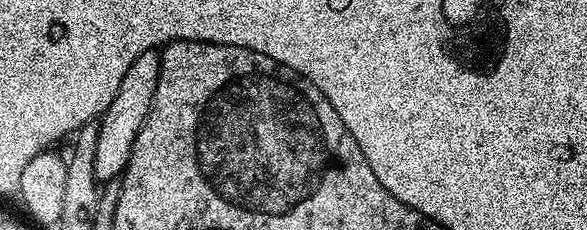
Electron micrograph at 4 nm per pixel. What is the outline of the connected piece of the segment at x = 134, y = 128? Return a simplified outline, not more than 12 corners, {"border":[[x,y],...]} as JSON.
{"border":[[160,56],[126,69],[98,120],[94,173],[117,180],[150,113]]}

